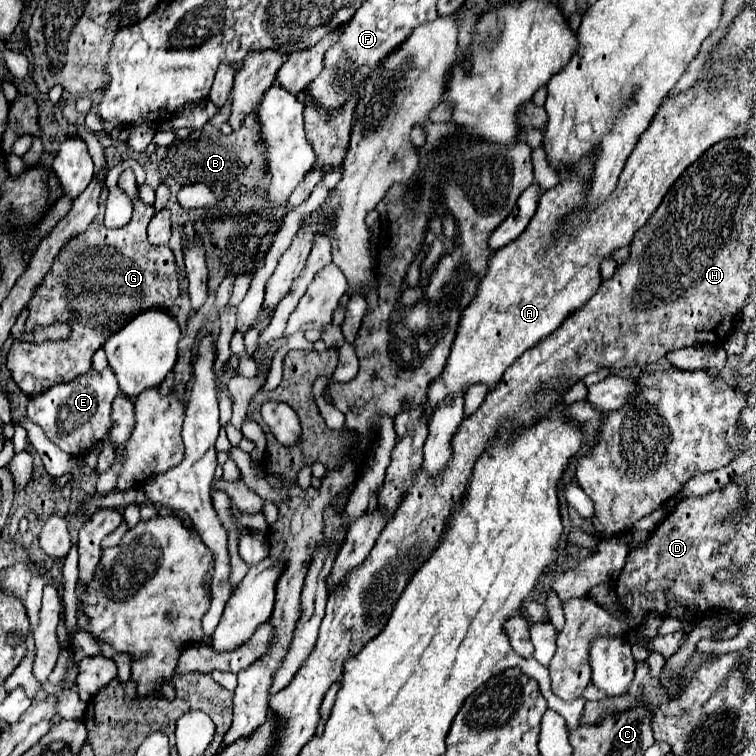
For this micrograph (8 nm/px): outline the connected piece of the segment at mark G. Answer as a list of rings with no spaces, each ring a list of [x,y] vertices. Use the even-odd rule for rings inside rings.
[[[131,170],[121,174],[121,186],[131,196],[135,208],[127,228],[107,230],[103,226],[103,206],[107,200],[107,190],[103,188],[99,198],[99,216],[95,216],[85,234],[75,236],[61,248],[51,270],[45,274],[27,304],[31,326],[51,326],[55,322],[65,322],[71,326],[71,336],[61,342],[45,342],[35,346],[33,343],[13,341],[7,354],[7,368],[15,384],[29,398],[49,390],[53,384],[71,382],[89,372],[93,354],[107,342],[109,336],[125,326],[99,324],[99,306],[105,306],[109,314],[115,314],[127,322],[151,308],[165,308],[169,312],[179,296],[177,266],[171,248],[153,246],[147,240],[147,224],[155,214],[153,206],[143,204],[139,198],[135,174]]]

